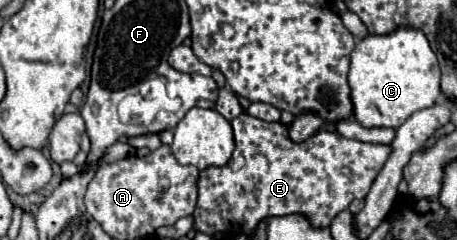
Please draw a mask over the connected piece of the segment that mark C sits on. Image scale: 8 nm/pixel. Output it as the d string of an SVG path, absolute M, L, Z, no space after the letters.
M397 29L391 35L367 35L351 53L349 87L353 117L367 129L397 129L415 111L433 107L441 95L439 65L427 37L419 29Z

